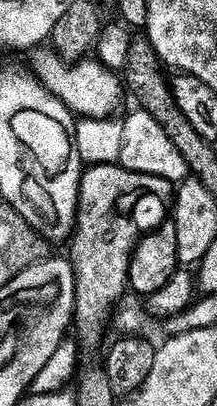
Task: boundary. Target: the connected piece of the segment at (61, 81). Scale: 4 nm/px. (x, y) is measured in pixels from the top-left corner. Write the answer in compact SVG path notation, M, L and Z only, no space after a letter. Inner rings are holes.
M49 48L34 52L37 52L33 56L34 75L51 94L62 100L72 115L82 119L108 119L115 114L113 112L120 106L123 94L125 98L125 86L114 71L91 58L74 64L66 63L57 52Z

